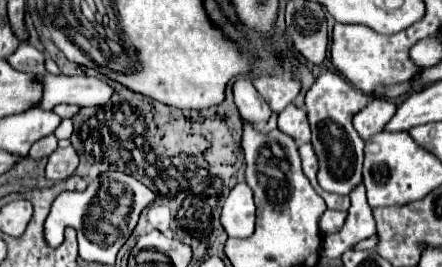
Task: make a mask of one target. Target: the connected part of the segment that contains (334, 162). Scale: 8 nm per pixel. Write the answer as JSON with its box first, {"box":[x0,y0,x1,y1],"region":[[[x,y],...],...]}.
{"box":[306,73,384,195],"region":[[[324,73],[314,81],[310,91],[306,93],[306,111],[312,127],[312,147],[320,163],[318,185],[324,191],[348,195],[362,181],[364,141],[358,137],[356,129],[352,127],[352,117],[374,99],[384,99],[384,95],[382,93],[364,95],[336,73]]]}

